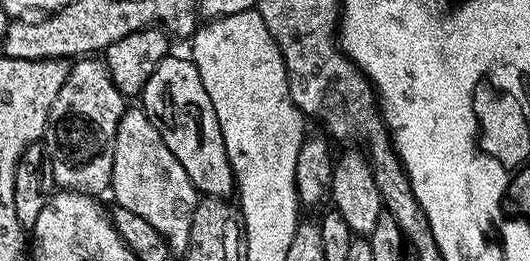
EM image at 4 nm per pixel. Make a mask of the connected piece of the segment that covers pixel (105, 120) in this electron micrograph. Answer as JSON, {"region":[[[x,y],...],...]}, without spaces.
{"region":[[[81,58],[70,67],[63,90],[51,106],[43,137],[47,168],[58,189],[101,194],[97,192],[112,185],[115,134],[126,107],[127,98],[109,76],[104,59]]]}

